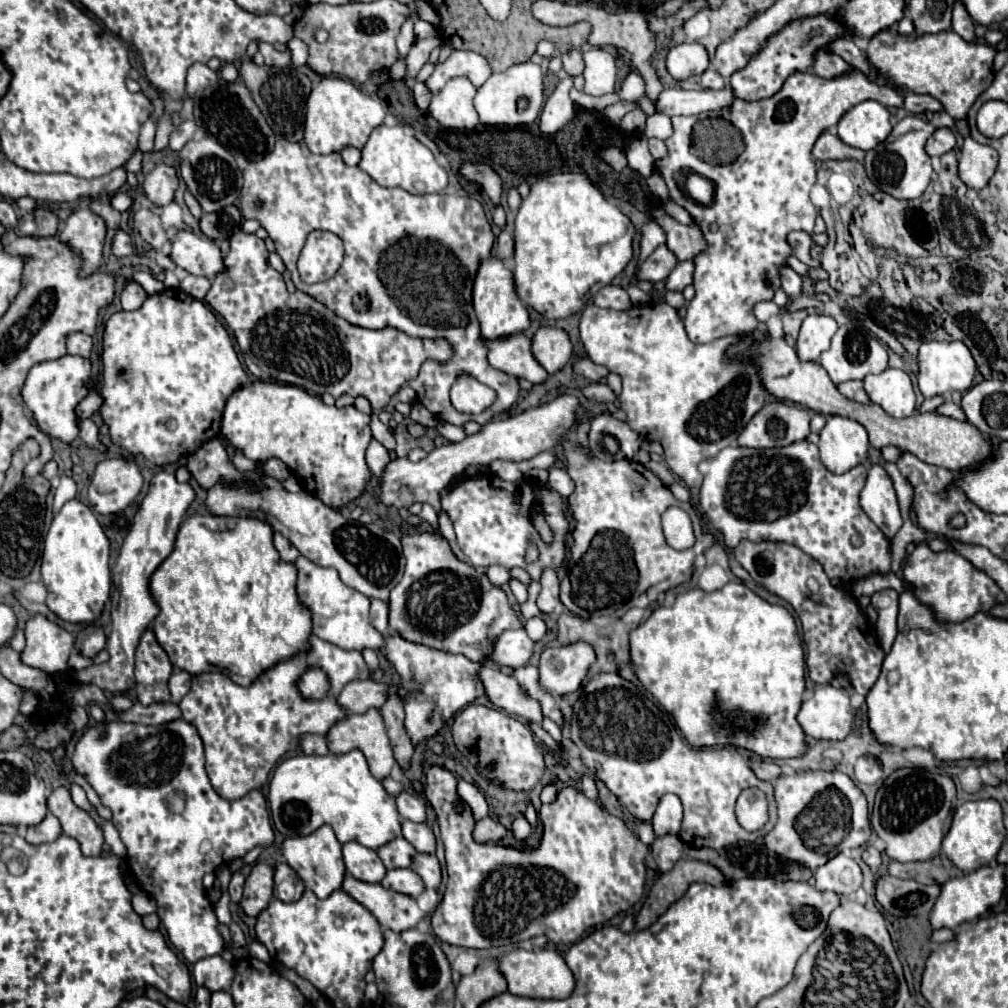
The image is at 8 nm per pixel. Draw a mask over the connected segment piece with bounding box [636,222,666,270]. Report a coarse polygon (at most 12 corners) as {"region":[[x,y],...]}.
{"region":[[656,222],[642,230],[638,266],[666,242],[666,232]]}

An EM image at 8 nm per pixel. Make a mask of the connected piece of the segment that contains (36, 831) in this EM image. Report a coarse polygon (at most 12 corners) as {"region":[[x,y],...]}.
{"region":[[54,814],[28,828],[30,844],[54,842],[62,826]]}

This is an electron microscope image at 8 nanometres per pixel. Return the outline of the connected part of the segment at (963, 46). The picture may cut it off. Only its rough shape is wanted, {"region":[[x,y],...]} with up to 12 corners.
{"region":[[952,29],[886,30],[866,56],[952,118],[994,80],[996,48]]}

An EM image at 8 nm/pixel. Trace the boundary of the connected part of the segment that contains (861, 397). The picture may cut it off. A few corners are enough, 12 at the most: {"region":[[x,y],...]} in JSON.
{"region":[[848,380],[838,384],[846,398],[868,404],[862,380]]}

